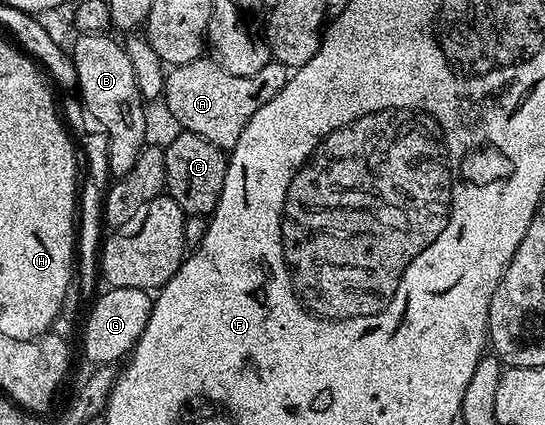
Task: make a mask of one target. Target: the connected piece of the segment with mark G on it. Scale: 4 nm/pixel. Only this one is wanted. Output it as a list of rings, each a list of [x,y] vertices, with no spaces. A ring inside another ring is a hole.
[[[108,287],[105,292],[105,295],[103,293],[96,295],[91,304],[92,312],[89,313],[88,320],[84,323],[84,355],[92,362],[92,365],[119,364],[142,337],[142,329],[146,329],[146,321],[150,321],[153,296],[149,292],[121,287]]]

